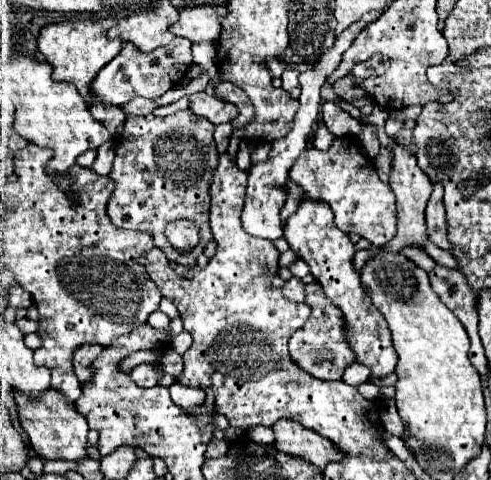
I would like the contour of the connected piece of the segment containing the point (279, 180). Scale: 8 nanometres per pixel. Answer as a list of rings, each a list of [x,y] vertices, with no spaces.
[[[365,17],[365,21],[357,21],[353,27],[345,29],[341,33],[341,37],[337,37],[333,49],[325,51],[321,55],[321,61],[317,61],[317,65],[305,73],[299,75],[299,83],[301,83],[301,97],[299,97],[299,111],[295,115],[295,121],[293,121],[293,127],[289,131],[289,135],[277,139],[271,143],[271,153],[269,153],[269,159],[263,161],[263,163],[255,163],[251,169],[249,169],[249,185],[247,185],[247,201],[245,201],[245,209],[243,209],[243,225],[245,225],[245,231],[249,231],[251,235],[257,235],[257,237],[265,237],[265,239],[277,239],[283,235],[283,229],[281,229],[281,221],[279,221],[279,211],[287,199],[287,189],[285,189],[285,183],[287,183],[287,175],[289,175],[289,169],[293,165],[293,161],[307,149],[307,141],[309,141],[309,135],[319,119],[319,111],[321,111],[321,97],[319,97],[319,89],[321,85],[325,83],[325,77],[329,77],[329,73],[333,73],[333,69],[339,65],[341,61],[341,53],[345,53],[345,49],[349,49],[349,45],[353,43],[353,39],[357,37],[357,31],[361,31],[363,27],[367,27],[369,23],[373,21],[373,17]]]

